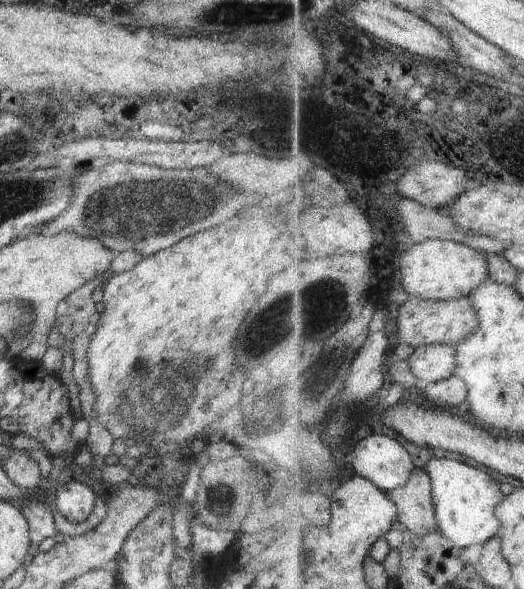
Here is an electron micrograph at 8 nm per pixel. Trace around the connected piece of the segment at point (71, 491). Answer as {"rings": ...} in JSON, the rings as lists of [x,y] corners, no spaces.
{"rings":[[[76,480],[58,481],[53,488],[56,490],[56,507],[70,523],[80,523],[94,511],[96,493],[86,484]]]}

